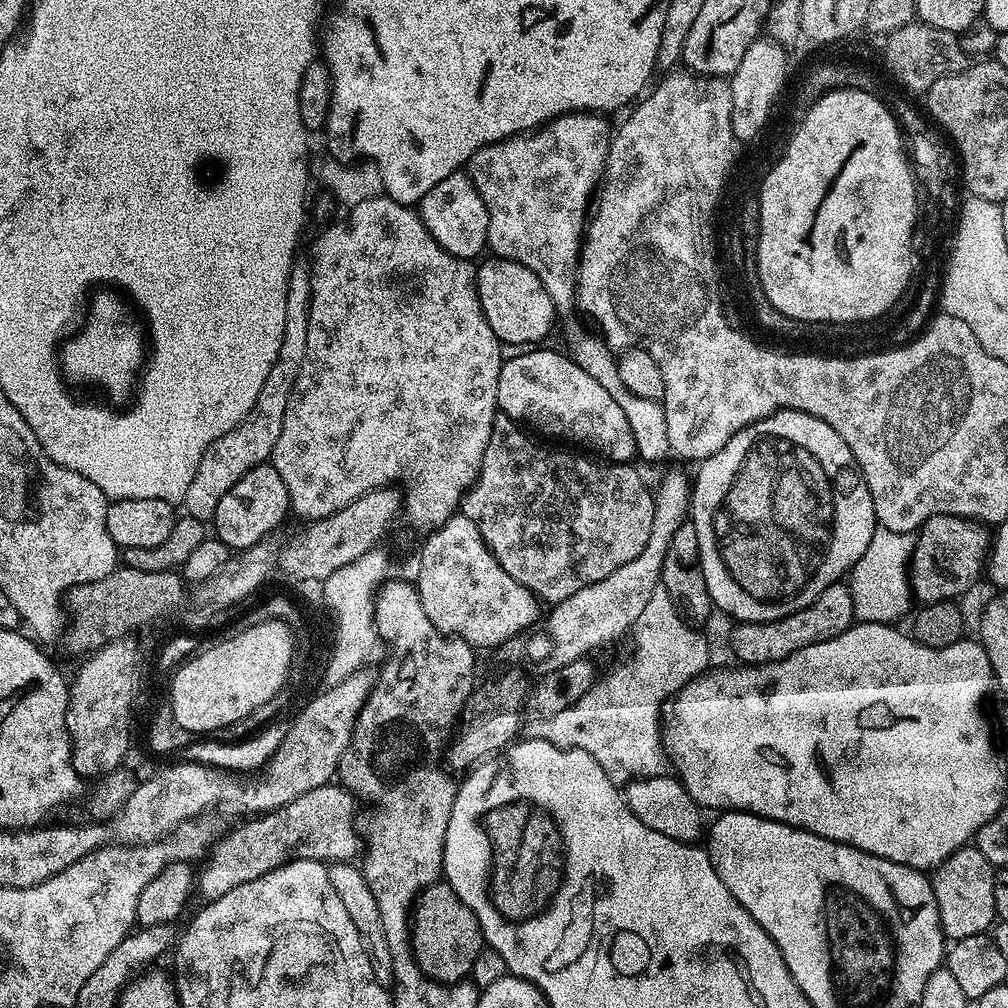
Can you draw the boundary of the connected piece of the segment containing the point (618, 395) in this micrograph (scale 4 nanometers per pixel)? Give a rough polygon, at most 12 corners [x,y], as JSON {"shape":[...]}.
{"shape":[[599,335],[580,336],[570,355],[622,406],[636,456],[670,452],[661,401],[630,394],[617,357]]}

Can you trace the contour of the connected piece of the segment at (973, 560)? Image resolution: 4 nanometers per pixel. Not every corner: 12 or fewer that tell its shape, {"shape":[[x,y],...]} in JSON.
{"shape":[[932,516],[914,536],[921,605],[956,600],[986,568],[990,532]]}

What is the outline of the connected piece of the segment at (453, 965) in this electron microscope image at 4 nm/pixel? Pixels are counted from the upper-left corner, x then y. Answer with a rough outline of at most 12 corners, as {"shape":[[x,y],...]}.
{"shape":[[446,882],[410,912],[416,964],[461,983],[486,945],[478,918]]}

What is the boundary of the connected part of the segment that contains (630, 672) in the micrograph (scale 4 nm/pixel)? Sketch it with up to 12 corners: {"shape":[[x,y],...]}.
{"shape":[[663,586],[632,653],[531,739],[586,750],[617,786],[663,776],[662,713],[709,667]]}

